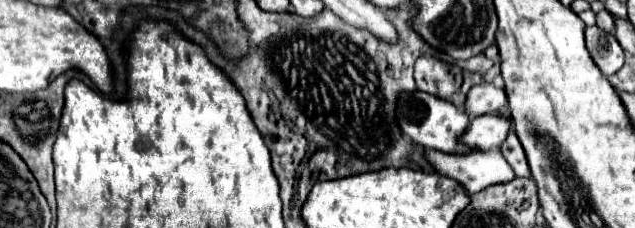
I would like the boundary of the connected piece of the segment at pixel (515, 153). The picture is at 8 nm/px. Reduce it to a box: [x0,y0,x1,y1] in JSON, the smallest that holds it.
[501,129,531,177]

